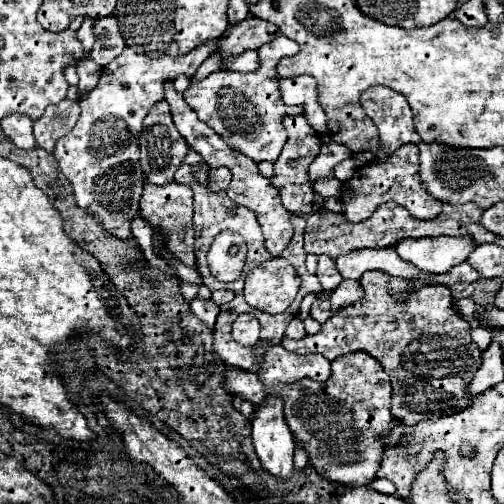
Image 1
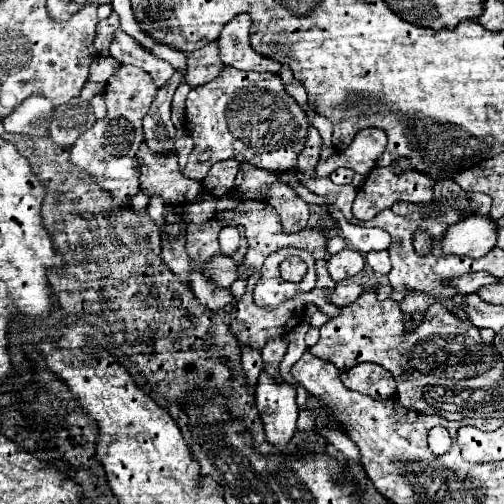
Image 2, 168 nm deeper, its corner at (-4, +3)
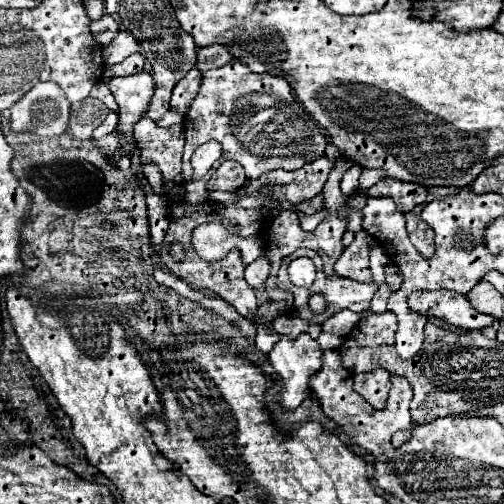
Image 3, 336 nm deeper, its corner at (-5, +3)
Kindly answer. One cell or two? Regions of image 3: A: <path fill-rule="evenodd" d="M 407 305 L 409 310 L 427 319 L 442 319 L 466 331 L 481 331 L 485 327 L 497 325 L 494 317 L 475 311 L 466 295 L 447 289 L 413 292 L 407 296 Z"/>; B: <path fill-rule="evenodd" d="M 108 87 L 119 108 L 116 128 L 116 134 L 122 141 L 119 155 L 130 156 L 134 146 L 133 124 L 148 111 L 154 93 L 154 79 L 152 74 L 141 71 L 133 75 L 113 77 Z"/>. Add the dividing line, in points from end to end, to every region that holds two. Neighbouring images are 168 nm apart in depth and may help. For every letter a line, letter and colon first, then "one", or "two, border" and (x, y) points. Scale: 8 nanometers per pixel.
A: one
B: one

